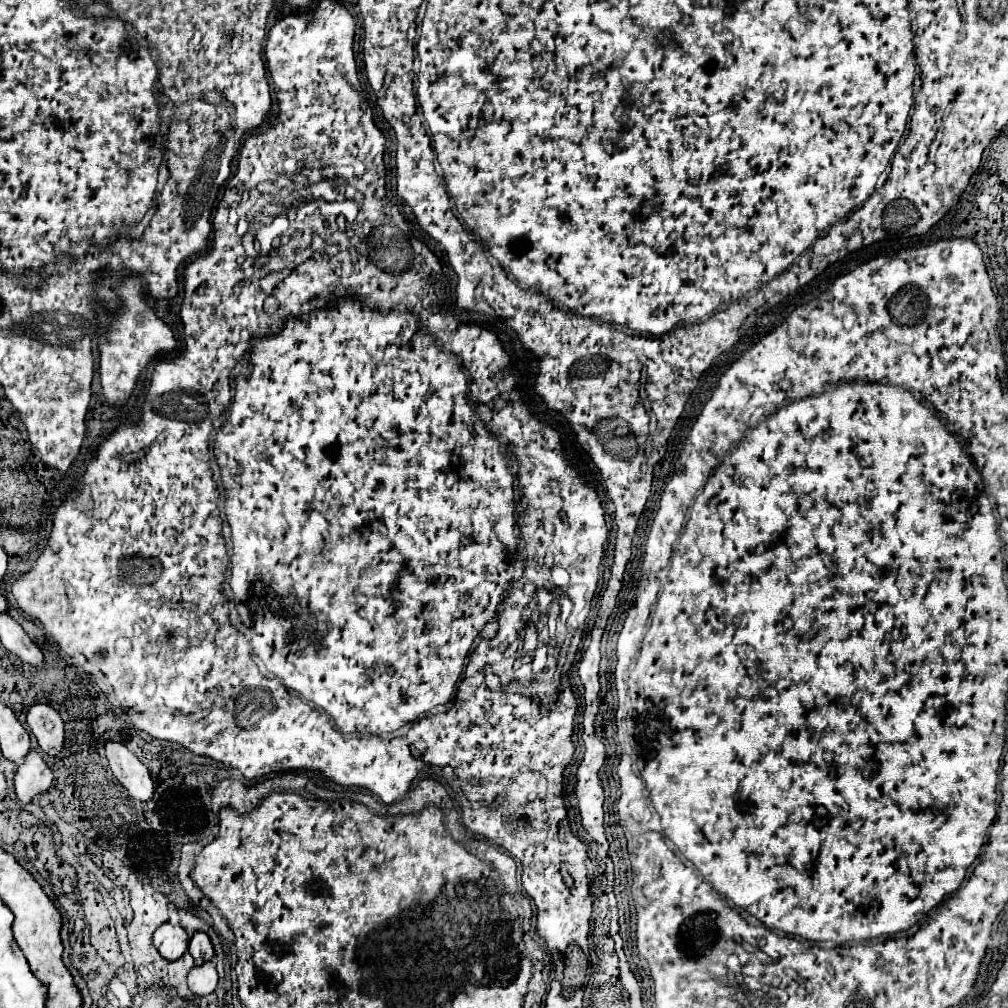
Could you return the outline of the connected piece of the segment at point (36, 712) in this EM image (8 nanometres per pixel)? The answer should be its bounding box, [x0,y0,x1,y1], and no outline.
[27,704,63,756]

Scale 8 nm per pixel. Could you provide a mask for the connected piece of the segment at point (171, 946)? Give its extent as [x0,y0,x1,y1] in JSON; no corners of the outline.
[153,924,189,960]

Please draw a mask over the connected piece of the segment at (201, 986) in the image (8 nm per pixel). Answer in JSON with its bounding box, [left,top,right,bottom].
[187,962,217,996]

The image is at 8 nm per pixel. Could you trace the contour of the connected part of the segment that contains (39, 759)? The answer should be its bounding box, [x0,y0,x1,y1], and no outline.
[15,752,53,804]

